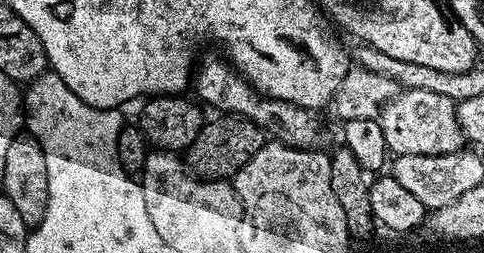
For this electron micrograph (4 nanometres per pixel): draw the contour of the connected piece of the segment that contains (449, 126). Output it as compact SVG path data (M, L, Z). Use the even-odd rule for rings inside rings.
M407 88L382 109L380 123L384 142L394 156L404 154L448 154L463 147L464 137L458 124L458 109L455 101L444 94L432 94L432 90Z

